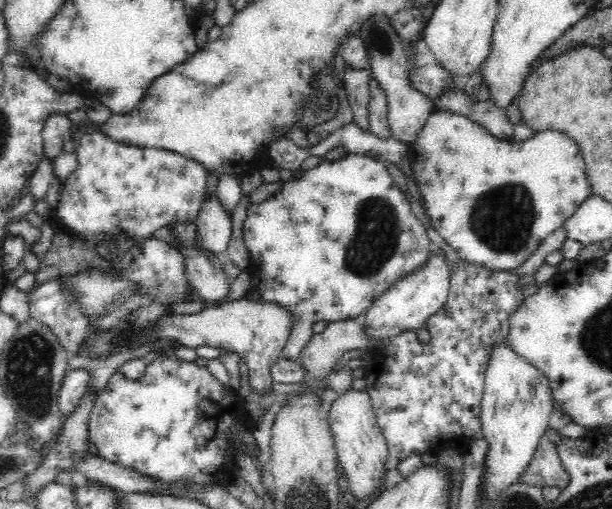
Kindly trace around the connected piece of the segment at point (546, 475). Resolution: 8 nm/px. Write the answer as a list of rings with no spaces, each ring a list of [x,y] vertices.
[[[547,429],[539,441],[539,446],[531,459],[525,474],[519,478],[519,483],[534,485],[535,487],[557,487],[560,490],[569,484],[569,476],[566,475],[563,463],[555,451],[555,442],[561,436],[557,431]]]

